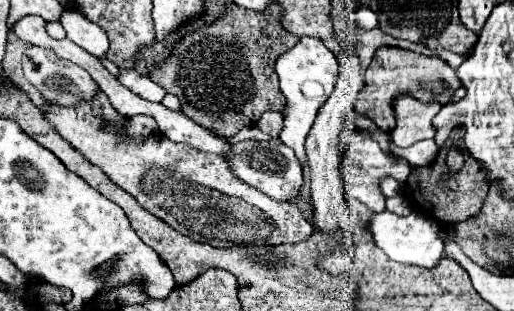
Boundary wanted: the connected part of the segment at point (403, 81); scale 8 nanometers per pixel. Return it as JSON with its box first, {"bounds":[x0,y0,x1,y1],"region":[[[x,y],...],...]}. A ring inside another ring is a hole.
{"bounds":[358,48,462,132],"region":[[[380,48],[376,52],[376,56],[374,56],[374,62],[366,70],[366,86],[364,86],[362,94],[360,94],[360,108],[358,108],[358,112],[368,116],[382,130],[390,132],[394,128],[394,124],[390,124],[390,120],[394,116],[392,114],[394,98],[398,98],[402,94],[410,94],[412,98],[418,98],[418,100],[422,100],[426,104],[438,102],[438,104],[444,106],[444,104],[452,102],[454,92],[460,86],[462,86],[462,82],[458,82],[458,76],[454,74],[454,68],[450,68],[438,56],[428,58],[428,56],[416,54],[416,52],[410,52],[410,50]]]}

